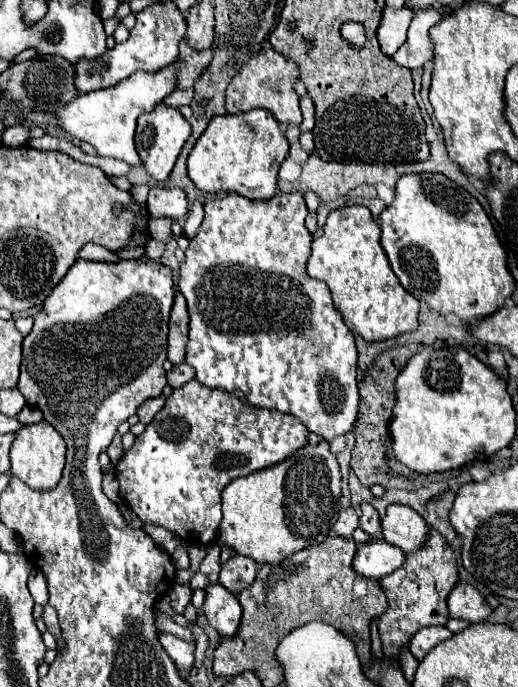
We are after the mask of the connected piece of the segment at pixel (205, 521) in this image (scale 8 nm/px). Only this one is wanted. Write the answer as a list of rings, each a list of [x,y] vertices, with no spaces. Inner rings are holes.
[[[194,378],[166,398],[164,408],[116,464],[120,494],[144,524],[162,526],[188,544],[208,546],[216,540],[222,522],[222,490],[234,478],[248,476],[250,472],[268,468],[292,456],[306,444],[306,434],[308,430],[294,416],[246,406],[242,404],[242,396],[238,392],[228,394],[220,388],[212,390]]]

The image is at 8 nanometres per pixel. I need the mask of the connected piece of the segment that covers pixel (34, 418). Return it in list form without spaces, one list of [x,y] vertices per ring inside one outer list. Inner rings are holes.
[[[26,404],[26,406],[22,408],[22,412],[16,416],[16,420],[22,422],[22,424],[34,424],[34,422],[40,422],[40,420],[42,420],[42,412],[40,412],[38,408]]]

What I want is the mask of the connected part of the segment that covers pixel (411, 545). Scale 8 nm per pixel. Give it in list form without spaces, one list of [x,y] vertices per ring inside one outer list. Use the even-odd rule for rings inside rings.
[[[404,504],[388,506],[386,516],[382,518],[382,530],[386,542],[402,548],[402,552],[412,552],[420,548],[428,534],[424,518]]]

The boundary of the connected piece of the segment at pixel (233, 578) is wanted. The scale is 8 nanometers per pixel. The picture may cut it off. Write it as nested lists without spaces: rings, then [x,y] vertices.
[[[234,554],[226,564],[222,564],[220,584],[238,596],[244,588],[248,588],[254,582],[258,568],[260,566],[252,558]]]

